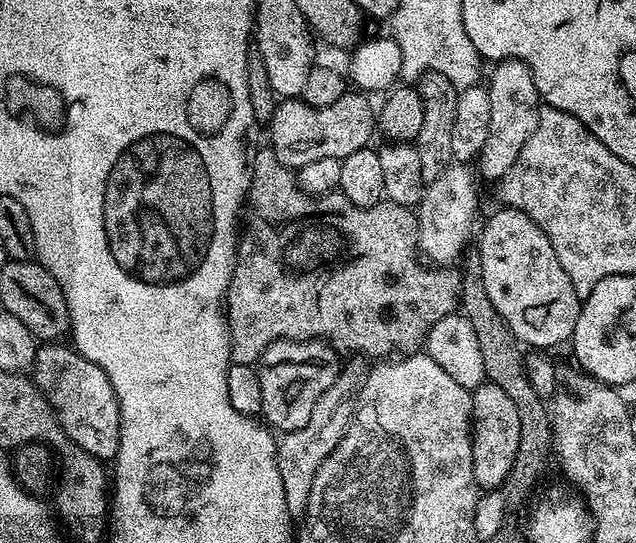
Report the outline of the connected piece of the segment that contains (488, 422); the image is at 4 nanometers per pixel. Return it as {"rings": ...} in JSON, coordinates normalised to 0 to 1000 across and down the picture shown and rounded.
{"rings":[[[761,705],[741,718],[741,821],[744,823],[744,875],[755,902],[783,901],[797,884],[800,867],[807,867],[807,845],[813,845],[813,808],[816,786],[807,773],[807,755],[800,727],[788,713]]]}

